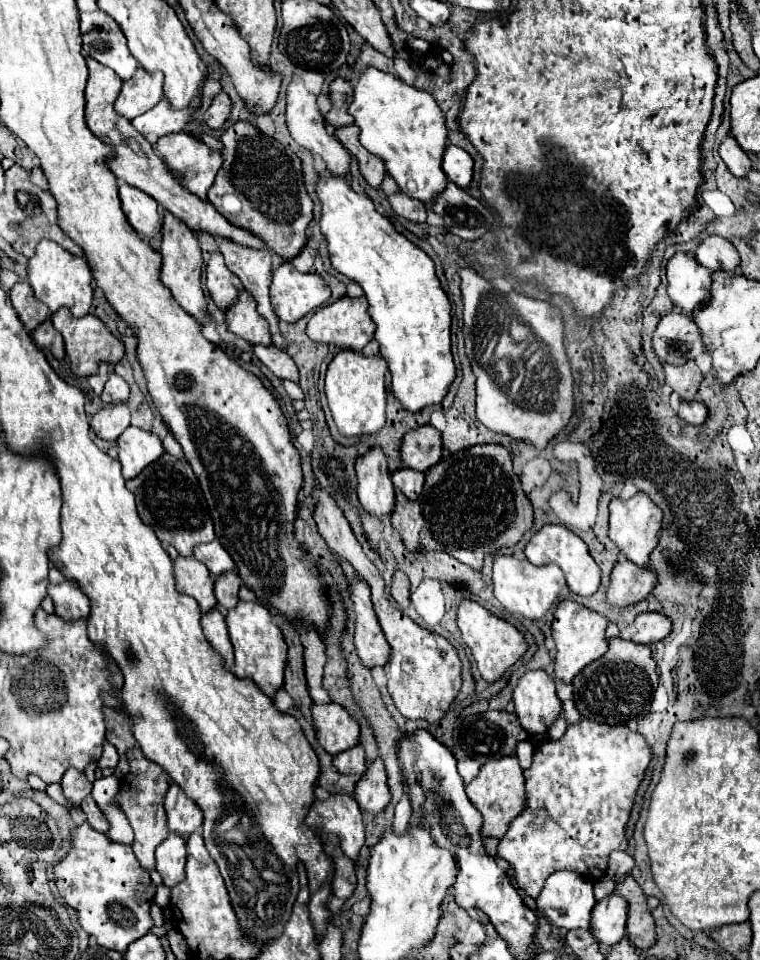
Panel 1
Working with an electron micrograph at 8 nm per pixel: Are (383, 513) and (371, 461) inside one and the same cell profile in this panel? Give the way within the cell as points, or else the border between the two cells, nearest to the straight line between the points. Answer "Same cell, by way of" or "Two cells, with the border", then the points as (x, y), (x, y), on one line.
Same cell, by way of (375, 505)

